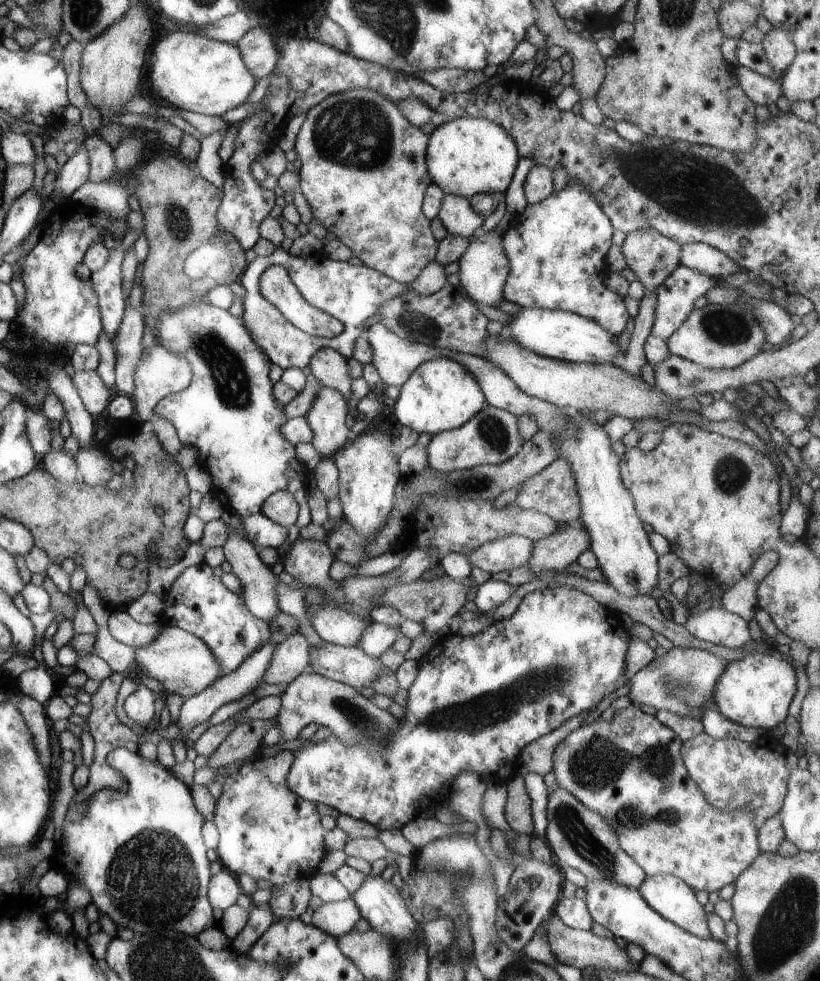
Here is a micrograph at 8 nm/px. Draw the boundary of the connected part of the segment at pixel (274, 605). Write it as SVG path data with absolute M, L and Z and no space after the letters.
M229 530L229 537L223 549L225 552L225 560L230 562L231 572L242 583L243 591L241 592L241 599L253 616L265 620L269 624L271 620L274 620L274 616L278 612L282 615L277 601L278 575L274 573L272 567L262 562L258 555L259 549L248 542L247 539L243 539L240 535L232 534L231 530Z

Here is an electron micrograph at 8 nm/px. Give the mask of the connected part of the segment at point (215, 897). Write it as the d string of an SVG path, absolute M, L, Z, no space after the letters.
M224 868L209 880L207 897L212 908L225 911L228 907L237 904L238 897L242 893L237 878Z

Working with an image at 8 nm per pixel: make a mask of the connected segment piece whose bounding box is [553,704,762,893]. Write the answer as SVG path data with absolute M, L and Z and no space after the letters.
M629 705L626 708L616 710L607 716L599 716L592 724L578 727L573 730L555 748L553 756L553 773L556 775L558 784L564 790L573 794L585 807L598 811L598 814L610 823L610 826L618 835L619 845L624 852L627 852L645 872L647 877L661 875L672 875L683 880L690 888L704 892L718 892L726 885L733 882L758 858L761 852L758 842L757 830L754 815L747 812L725 813L714 808L702 794L698 785L690 778L685 764L682 760L681 748L683 741L676 736L673 730L664 726L654 715L644 713L640 707Z

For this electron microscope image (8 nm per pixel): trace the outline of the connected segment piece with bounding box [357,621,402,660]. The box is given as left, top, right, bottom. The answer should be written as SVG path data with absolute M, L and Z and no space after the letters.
M373 621L363 630L357 646L367 655L379 660L379 656L394 644L400 634L400 625L392 626Z

